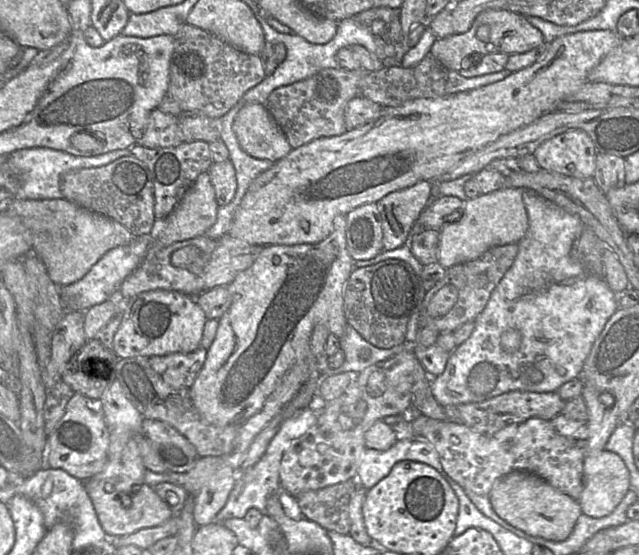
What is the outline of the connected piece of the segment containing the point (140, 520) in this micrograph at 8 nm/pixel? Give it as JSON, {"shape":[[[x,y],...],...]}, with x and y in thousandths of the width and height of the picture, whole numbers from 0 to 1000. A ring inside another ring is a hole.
{"shape":[[[202,861],[138,863],[131,877],[146,905],[153,935],[171,968],[185,968],[214,959],[224,951],[249,948],[274,928],[227,867],[214,886],[208,886],[210,868]]]}

